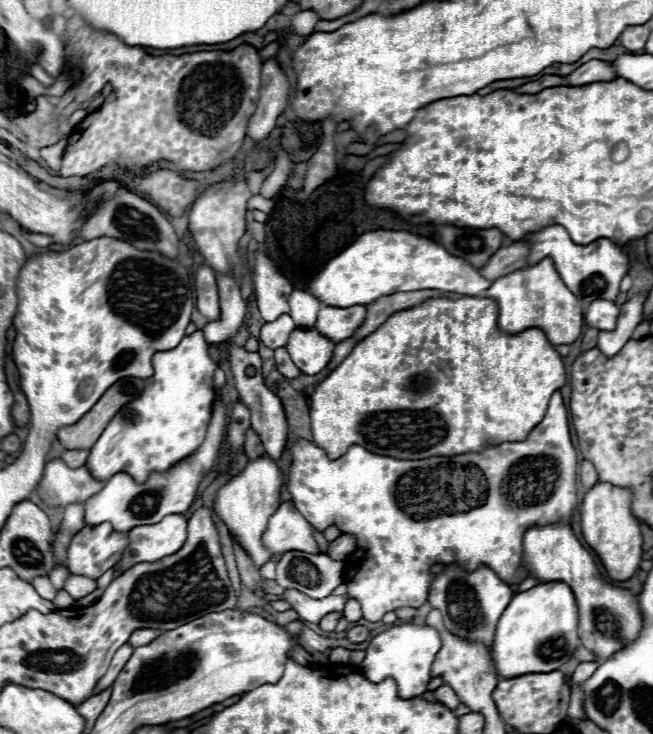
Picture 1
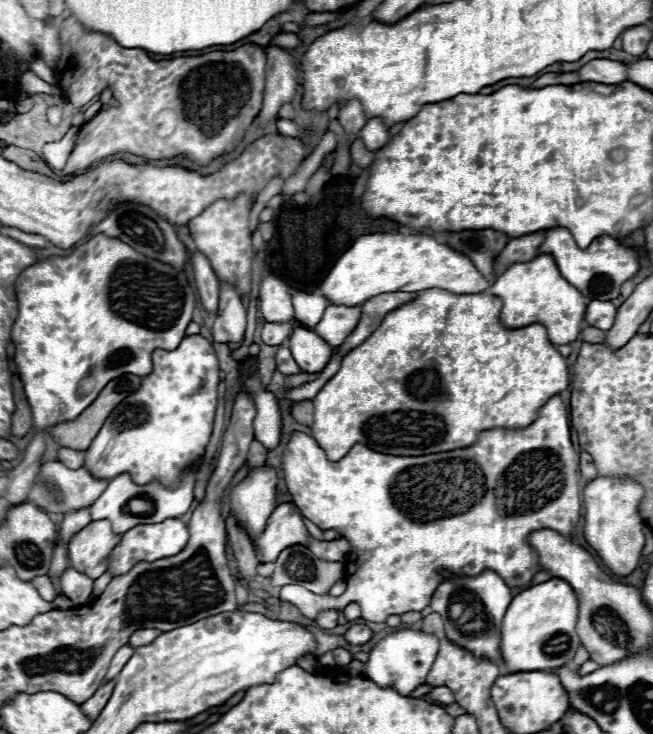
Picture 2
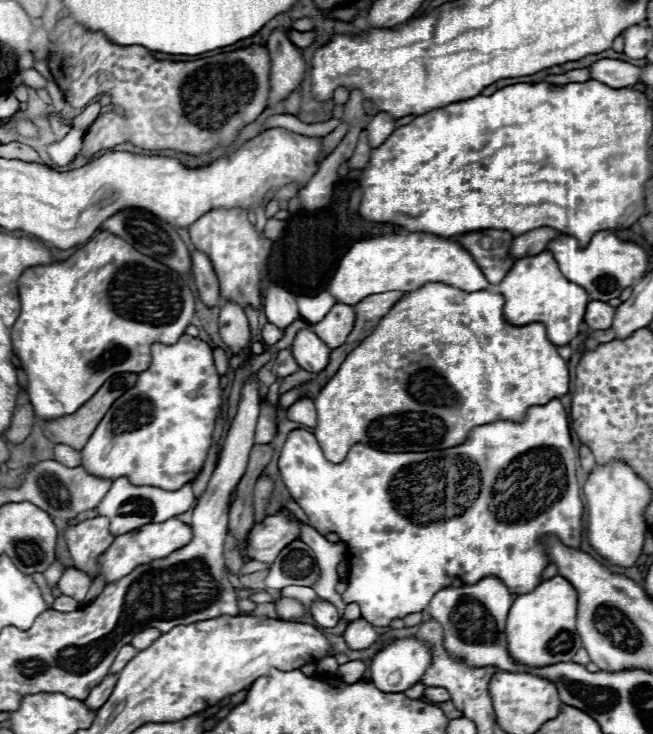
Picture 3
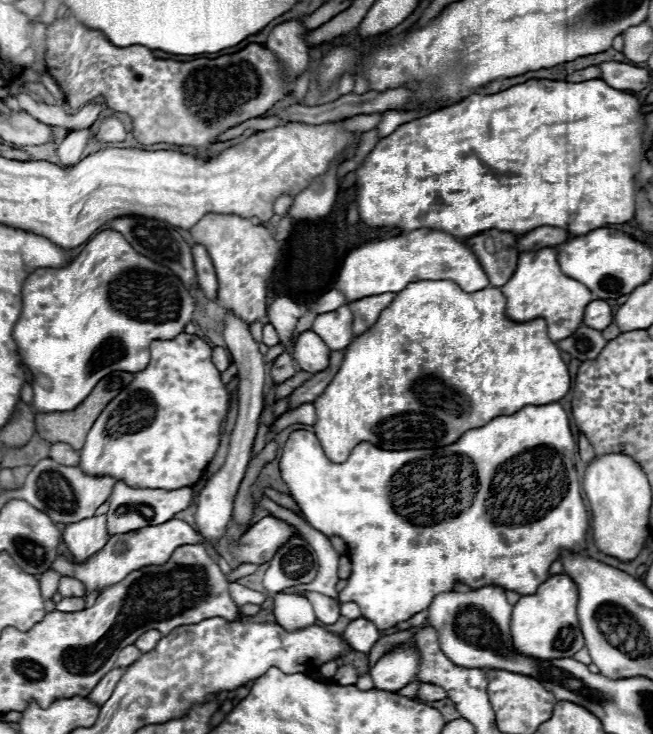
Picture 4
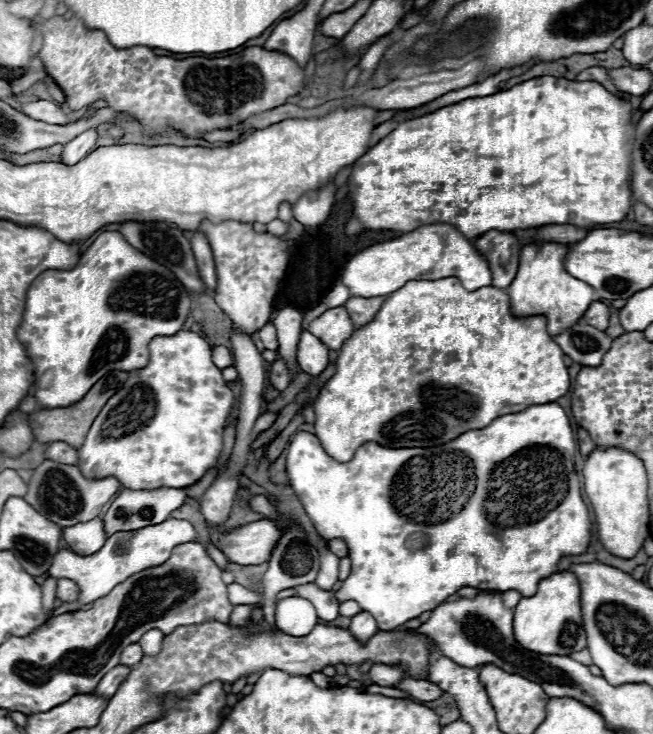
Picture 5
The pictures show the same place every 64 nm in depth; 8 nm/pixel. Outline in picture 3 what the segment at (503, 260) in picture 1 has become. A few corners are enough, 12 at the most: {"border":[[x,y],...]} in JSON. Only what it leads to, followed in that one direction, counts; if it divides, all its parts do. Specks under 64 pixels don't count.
{"border":[[548,226],[514,238],[514,258],[540,254],[562,232]]}

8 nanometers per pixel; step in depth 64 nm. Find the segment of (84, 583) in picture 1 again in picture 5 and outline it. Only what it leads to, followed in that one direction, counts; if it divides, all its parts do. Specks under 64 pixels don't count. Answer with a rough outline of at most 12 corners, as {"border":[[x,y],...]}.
{"border":[[58,580],[56,598],[76,602],[78,586],[72,580]]}

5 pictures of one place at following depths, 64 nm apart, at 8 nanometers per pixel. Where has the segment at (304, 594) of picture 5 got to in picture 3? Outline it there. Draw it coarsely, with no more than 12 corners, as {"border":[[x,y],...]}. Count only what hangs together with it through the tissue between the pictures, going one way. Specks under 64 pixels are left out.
{"border":[[318,598],[312,616],[318,626],[332,628],[340,616],[332,602]]}

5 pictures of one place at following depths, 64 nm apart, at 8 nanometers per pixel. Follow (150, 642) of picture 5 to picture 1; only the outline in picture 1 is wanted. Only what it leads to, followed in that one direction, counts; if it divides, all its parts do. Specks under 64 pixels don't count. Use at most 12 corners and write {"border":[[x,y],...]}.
{"border":[[134,630],[128,644],[138,648],[156,640],[160,630]]}

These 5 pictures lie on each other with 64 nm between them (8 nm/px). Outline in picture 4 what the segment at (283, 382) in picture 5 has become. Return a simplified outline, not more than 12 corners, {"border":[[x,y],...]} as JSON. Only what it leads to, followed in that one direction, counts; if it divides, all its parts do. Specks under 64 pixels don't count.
{"border":[[288,352],[274,360],[274,384],[292,378],[300,368]]}

